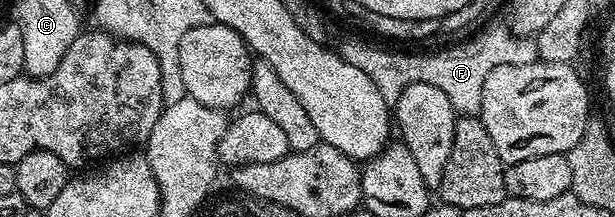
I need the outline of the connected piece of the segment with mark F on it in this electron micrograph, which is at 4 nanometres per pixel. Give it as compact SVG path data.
M505 23L493 24L475 31L455 48L430 52L427 56L417 56L414 52L389 52L386 48L361 44L358 40L348 41L340 48L340 55L352 62L352 66L364 70L364 74L368 74L372 82L376 82L376 90L380 90L380 94L388 102L398 100L408 86L427 84L448 94L448 102L452 102L458 116L478 116L482 111L480 98L484 90L484 78L488 78L488 74L492 74L496 66L520 66L532 64L538 59L537 39L515 36Z

